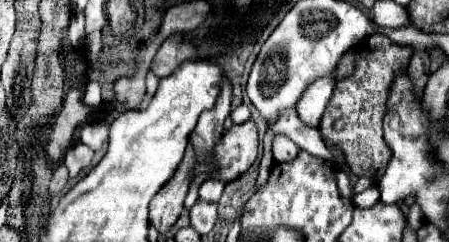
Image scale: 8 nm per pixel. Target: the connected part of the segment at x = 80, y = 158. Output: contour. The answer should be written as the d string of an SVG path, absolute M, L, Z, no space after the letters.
M77 142L74 147L70 147L70 149L66 151L64 163L66 163L68 171L70 171L70 179L74 179L84 167L90 165L92 155L94 155L94 151L82 142Z

